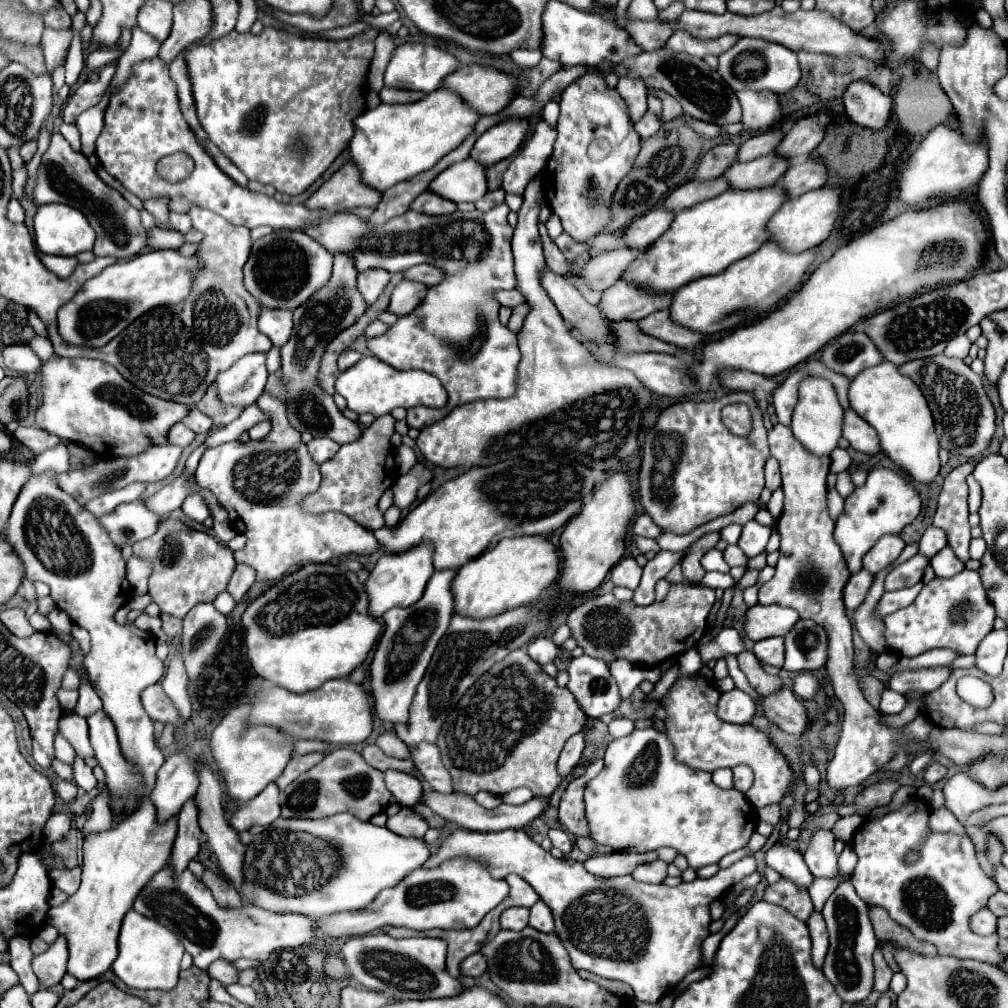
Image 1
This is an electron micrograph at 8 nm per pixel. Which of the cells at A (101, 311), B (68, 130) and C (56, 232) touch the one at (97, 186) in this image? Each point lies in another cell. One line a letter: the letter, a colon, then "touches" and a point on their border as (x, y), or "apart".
A: touches (129, 258)
B: touches (67, 140)
C: touches (80, 212)

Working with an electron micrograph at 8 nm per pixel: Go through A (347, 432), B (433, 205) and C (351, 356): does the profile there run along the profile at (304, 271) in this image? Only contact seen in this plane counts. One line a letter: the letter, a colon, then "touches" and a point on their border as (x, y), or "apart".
A: touches (320, 287)
B: apart
C: apart

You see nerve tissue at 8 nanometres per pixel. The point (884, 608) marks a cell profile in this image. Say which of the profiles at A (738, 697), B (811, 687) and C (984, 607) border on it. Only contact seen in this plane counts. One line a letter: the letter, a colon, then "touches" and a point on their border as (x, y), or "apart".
A: apart
B: apart
C: touches (906, 605)

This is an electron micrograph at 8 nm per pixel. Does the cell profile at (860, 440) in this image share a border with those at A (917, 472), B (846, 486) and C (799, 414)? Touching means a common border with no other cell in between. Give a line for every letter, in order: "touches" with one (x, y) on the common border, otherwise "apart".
A: touches (869, 425)
B: apart
C: touches (842, 423)

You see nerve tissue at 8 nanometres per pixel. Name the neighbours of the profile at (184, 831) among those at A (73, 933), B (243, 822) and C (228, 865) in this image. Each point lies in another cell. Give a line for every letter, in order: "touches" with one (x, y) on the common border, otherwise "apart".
A: touches (174, 839)
B: apart
C: touches (198, 817)

